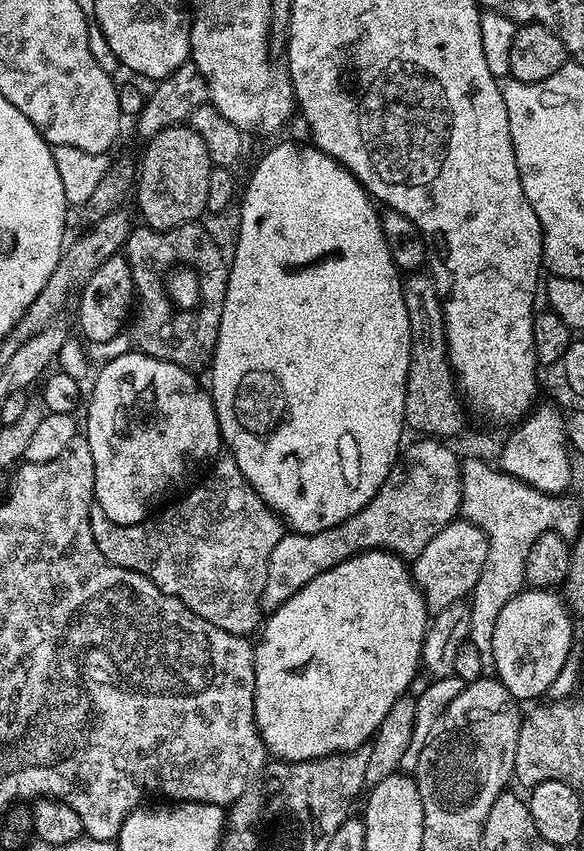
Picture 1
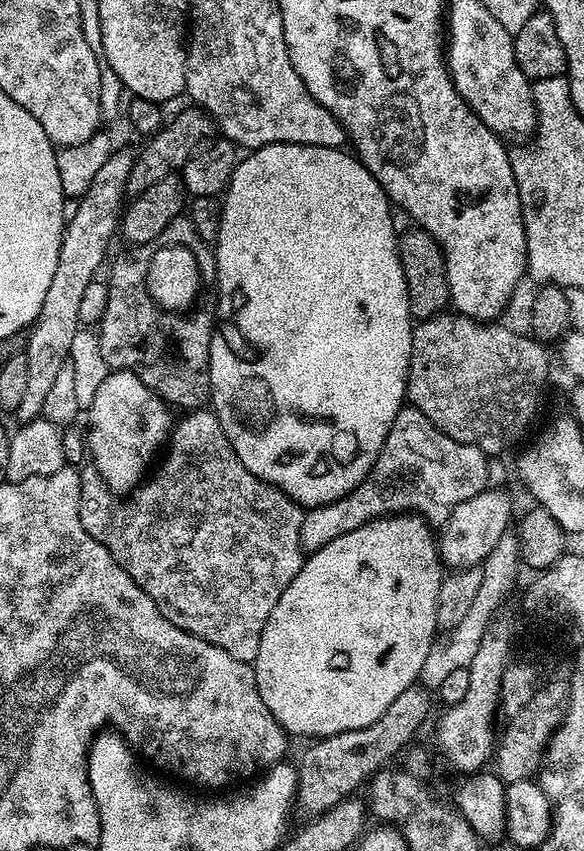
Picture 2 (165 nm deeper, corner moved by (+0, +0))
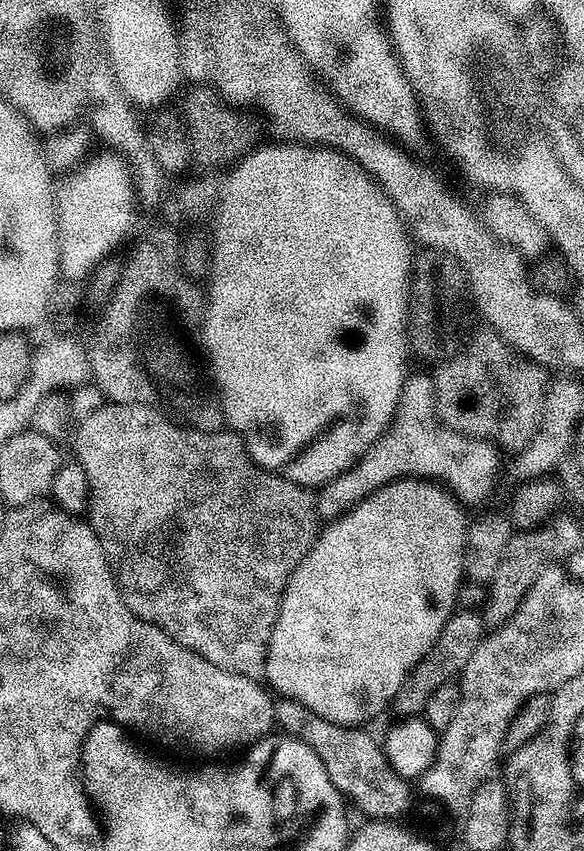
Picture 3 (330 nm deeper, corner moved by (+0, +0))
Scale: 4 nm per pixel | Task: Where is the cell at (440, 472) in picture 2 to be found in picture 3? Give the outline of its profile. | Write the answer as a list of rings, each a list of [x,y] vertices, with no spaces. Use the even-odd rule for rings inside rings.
[[[420,372],[413,376],[405,375],[392,424],[376,439],[374,446],[362,454],[360,461],[315,493],[316,515],[321,521],[331,522],[382,486],[405,478],[435,480],[443,484],[461,504],[480,504],[496,484],[496,475],[500,472],[499,455],[501,453],[491,440],[464,436],[442,423],[436,415],[436,395],[431,375],[423,376]]]

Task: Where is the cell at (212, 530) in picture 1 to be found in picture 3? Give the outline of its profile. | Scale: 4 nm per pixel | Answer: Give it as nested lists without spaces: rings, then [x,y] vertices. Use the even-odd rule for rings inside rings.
[[[104,402],[100,408],[75,425],[76,456],[75,463],[86,470],[88,483],[87,519],[96,532],[98,542],[108,559],[108,565],[116,576],[116,585],[126,606],[140,620],[150,622],[161,628],[172,640],[186,646],[194,654],[214,662],[223,672],[242,674],[242,678],[264,680],[266,654],[274,622],[280,613],[280,597],[294,570],[316,541],[318,535],[318,517],[316,515],[316,497],[301,484],[290,482],[277,472],[268,472],[252,461],[252,456],[244,449],[243,436],[231,431],[203,432],[197,428],[186,428],[169,420],[157,408],[145,404],[113,404]]]

